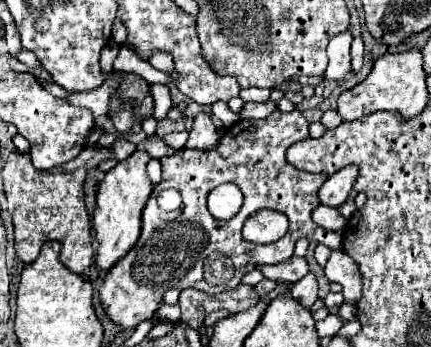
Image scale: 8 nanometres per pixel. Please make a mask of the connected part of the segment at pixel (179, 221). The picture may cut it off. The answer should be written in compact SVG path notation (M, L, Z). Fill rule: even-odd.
M275 111L265 119L237 121L221 135L215 149L179 149L175 155L163 157L163 179L153 189L143 209L143 233L139 245L135 245L135 249L131 249L131 253L101 279L99 301L105 315L119 327L137 327L141 321L155 315L163 301L163 293L171 287L193 287L209 295L235 289L241 283L241 277L257 265L287 261L293 255L297 239L303 237L323 243L329 249L341 249L343 231L321 229L311 219L311 213L319 207L317 191L327 177L299 171L293 165L287 165L285 159L285 151L309 135L307 127L309 121L301 111ZM221 183L235 183L243 193L243 205L229 221L215 219L207 209L209 191L213 185ZM163 189L177 189L181 193L179 209L163 211L157 205L157 195ZM259 209L275 209L287 215L289 231L279 241L255 245L243 239L243 221Z

